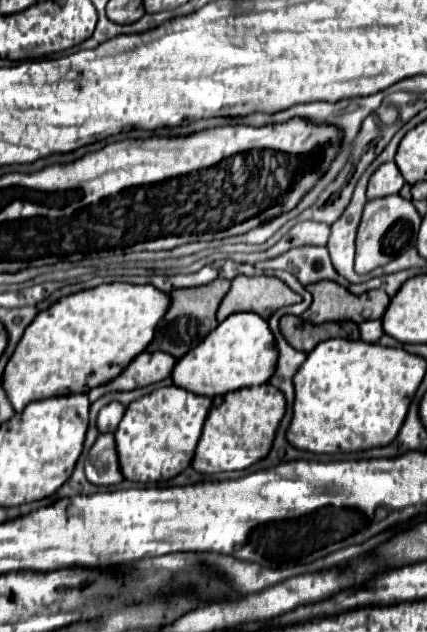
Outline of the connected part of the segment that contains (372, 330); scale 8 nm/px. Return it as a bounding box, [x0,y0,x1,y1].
[360,320,384,342]

